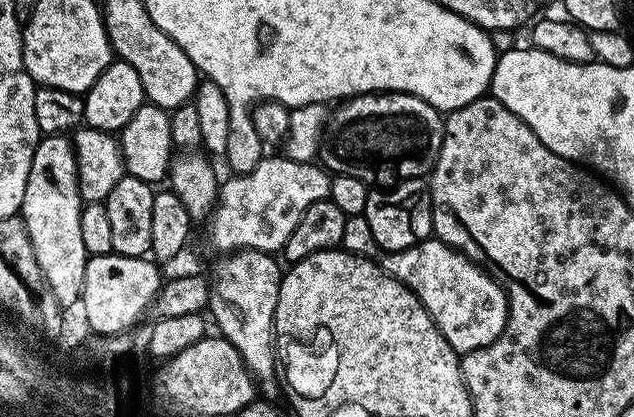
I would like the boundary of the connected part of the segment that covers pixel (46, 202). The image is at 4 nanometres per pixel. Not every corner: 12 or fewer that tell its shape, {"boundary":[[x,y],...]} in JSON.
{"boundary":[[71,138],[34,148],[20,216],[63,307],[88,254]]}

